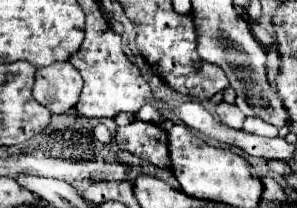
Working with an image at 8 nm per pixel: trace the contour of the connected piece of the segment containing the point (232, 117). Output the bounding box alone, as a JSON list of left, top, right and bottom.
[216,103,246,129]

